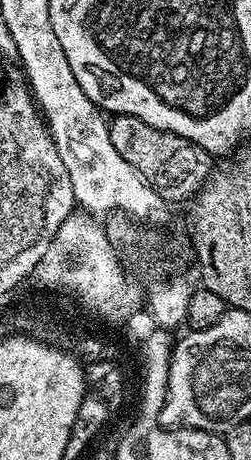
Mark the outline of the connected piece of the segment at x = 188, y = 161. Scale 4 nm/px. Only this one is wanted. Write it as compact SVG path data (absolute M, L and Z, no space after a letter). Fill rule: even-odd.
M132 115L115 116L108 125L117 154L125 159L166 202L192 199L204 187L215 168L212 153L169 131L157 130Z

